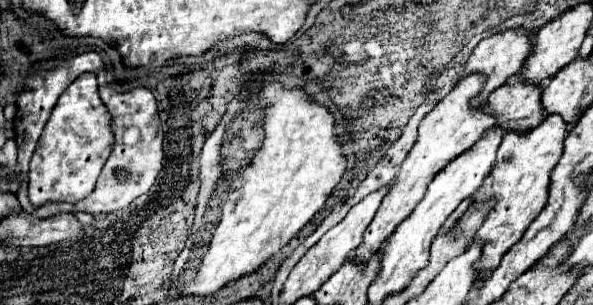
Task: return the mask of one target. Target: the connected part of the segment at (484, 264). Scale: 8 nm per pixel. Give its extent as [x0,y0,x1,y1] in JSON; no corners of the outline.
[472,115,568,279]

